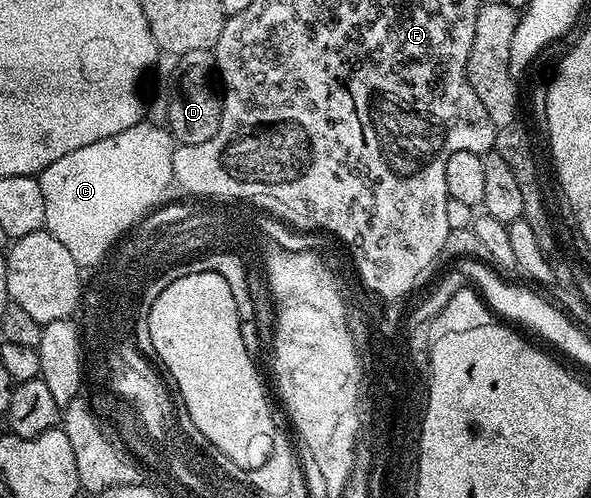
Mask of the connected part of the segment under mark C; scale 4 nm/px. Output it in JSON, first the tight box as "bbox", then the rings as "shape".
{"bbox":[37,123,175,260],"shape":[[[147,123],[134,124],[129,130],[121,130],[121,134],[101,138],[101,142],[93,142],[89,146],[81,146],[81,150],[73,150],[73,154],[57,158],[53,166],[39,173],[37,179],[41,194],[45,194],[46,231],[51,232],[59,246],[69,250],[75,260],[94,260],[111,242],[113,232],[117,232],[117,228],[107,228],[107,204],[117,204],[117,180],[121,184],[121,180],[127,176],[137,180],[171,178],[175,153],[173,137],[166,127],[158,128],[155,124]]]}

